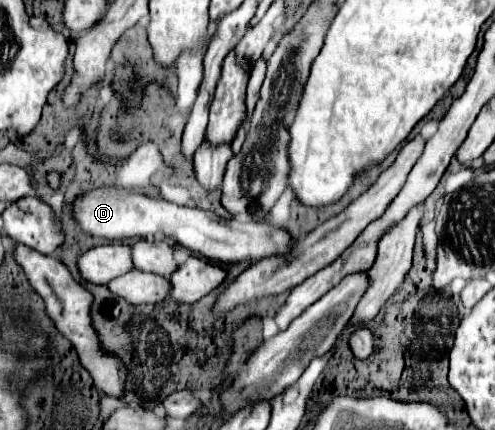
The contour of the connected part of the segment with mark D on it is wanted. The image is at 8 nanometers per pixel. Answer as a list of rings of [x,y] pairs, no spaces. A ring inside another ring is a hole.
[[[99,189],[93,193],[87,193],[85,197],[77,199],[73,205],[75,217],[79,227],[85,233],[91,233],[95,237],[105,239],[127,239],[127,237],[147,237],[155,235],[157,229],[161,229],[165,235],[175,235],[177,243],[211,259],[221,263],[233,263],[253,257],[269,257],[269,255],[283,255],[289,251],[289,233],[279,231],[273,225],[267,223],[255,223],[249,217],[219,217],[211,211],[201,209],[189,209],[175,205],[171,201],[165,201],[161,197],[153,199],[147,195],[129,193],[125,189]]]

